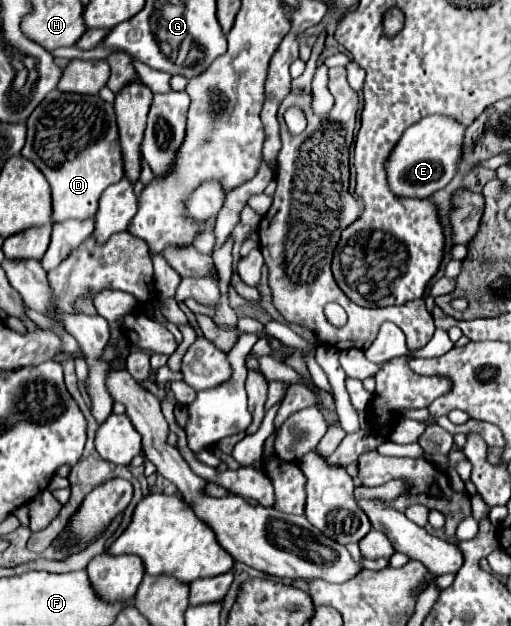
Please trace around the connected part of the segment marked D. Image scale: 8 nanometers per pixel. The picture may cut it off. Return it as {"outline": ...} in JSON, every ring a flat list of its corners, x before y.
{"outline":[[54,89,28,117,28,137,22,157,32,161,50,183,52,223,94,217,100,195,124,177,114,107,98,95,76,95]]}

